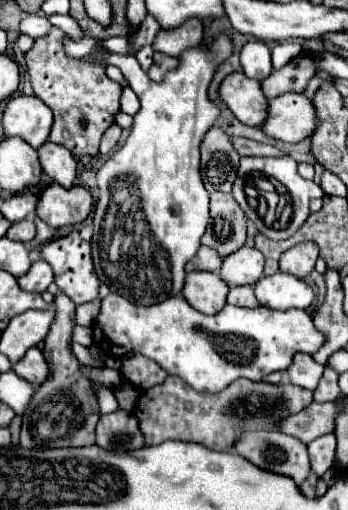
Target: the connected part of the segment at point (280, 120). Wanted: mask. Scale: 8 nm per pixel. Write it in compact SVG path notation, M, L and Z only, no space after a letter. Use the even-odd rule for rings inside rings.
M298 93L278 95L268 99L268 117L262 123L262 131L286 143L298 143L314 133L314 107L312 101Z

